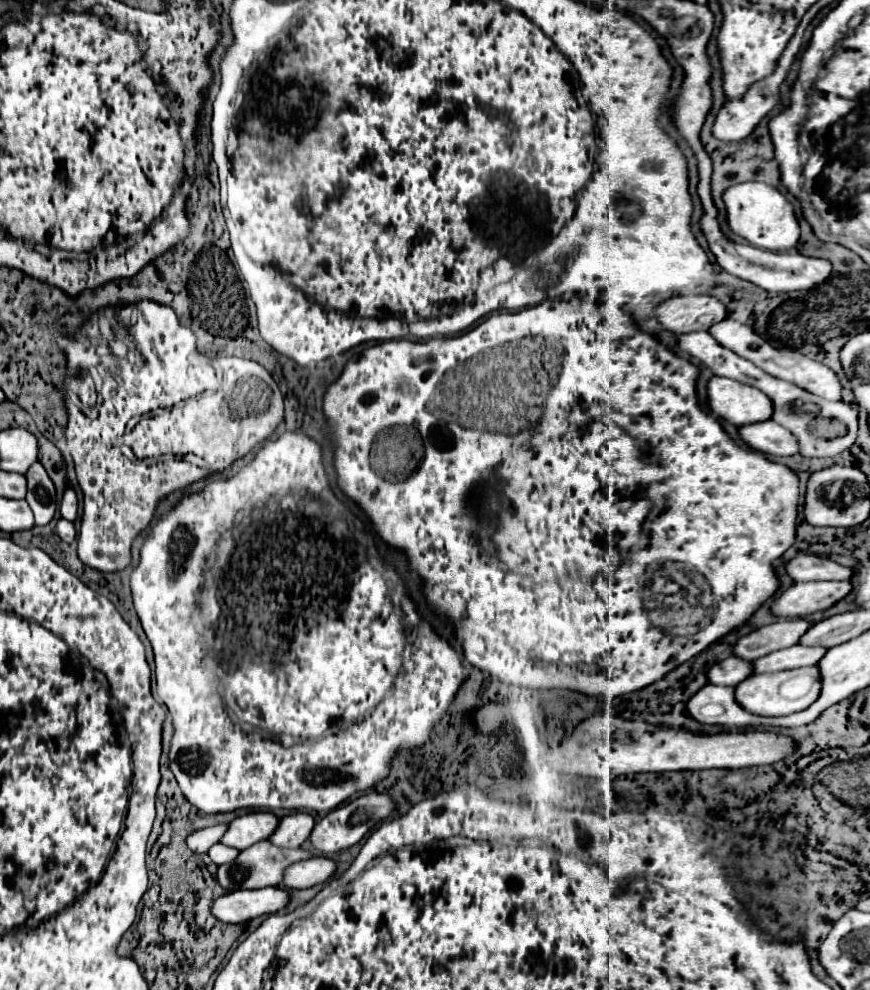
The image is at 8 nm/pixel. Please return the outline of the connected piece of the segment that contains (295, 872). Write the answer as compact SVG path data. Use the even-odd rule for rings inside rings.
M309 858L301 860L295 866L289 866L285 872L283 886L289 890L299 890L299 888L311 888L317 884L327 882L337 870L337 862L331 858Z

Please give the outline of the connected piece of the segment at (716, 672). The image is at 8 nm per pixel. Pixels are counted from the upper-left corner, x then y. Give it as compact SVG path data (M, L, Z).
M731 656L719 664L715 664L709 670L709 682L711 684L719 684L719 686L737 686L739 682L743 682L745 678L749 678L753 674L753 662Z

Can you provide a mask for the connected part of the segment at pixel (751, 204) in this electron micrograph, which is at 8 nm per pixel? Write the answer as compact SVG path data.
M763 182L735 184L725 190L723 200L727 206L727 220L729 220L731 230L735 234L743 236L753 246L783 252L783 250L793 248L799 242L801 228L799 228L799 220L795 216L795 208L787 200L787 196L781 194L777 188L763 184Z

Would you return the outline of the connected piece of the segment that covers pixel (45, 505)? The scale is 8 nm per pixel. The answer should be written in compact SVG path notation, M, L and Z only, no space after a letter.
M35 462L29 472L25 474L29 482L29 492L27 492L27 502L35 514L35 524L45 526L53 520L57 512L57 492L53 480L47 476L45 468Z

